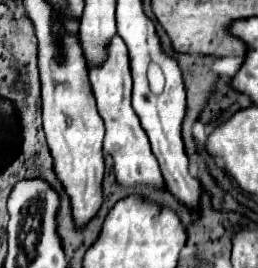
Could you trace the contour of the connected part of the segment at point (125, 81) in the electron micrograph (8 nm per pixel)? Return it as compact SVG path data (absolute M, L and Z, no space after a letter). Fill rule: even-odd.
M116 35L114 41L110 43L108 49L108 59L102 67L92 69L90 71L90 85L96 97L96 105L98 105L98 113L106 125L106 137L104 137L104 151L108 151L114 157L114 171L116 171L116 179L122 185L154 185L154 187L162 187L164 185L164 177L160 173L158 161L150 149L150 141L146 137L146 133L142 131L140 119L132 109L132 75L130 75L130 65L128 65L128 49L124 45L124 41Z

